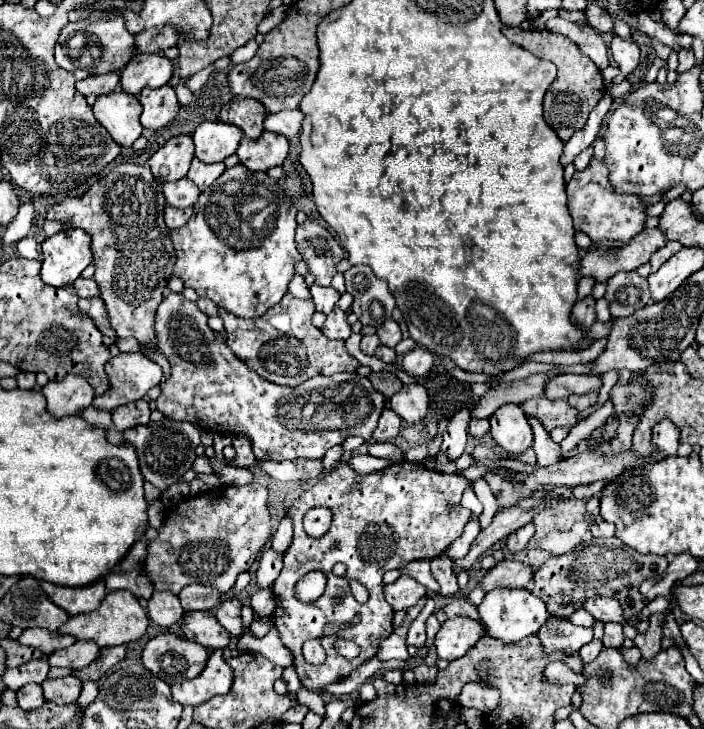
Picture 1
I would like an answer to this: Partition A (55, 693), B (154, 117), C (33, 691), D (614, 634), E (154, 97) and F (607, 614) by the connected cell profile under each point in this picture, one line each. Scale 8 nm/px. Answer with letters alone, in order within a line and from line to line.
A
B E
C
D
F

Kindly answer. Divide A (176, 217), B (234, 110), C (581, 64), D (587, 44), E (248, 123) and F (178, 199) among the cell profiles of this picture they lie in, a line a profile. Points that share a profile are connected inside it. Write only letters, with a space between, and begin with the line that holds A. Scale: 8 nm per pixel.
A
B E
C
D
F

